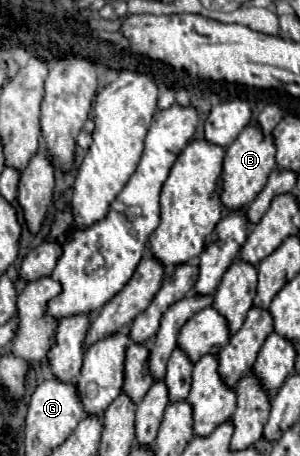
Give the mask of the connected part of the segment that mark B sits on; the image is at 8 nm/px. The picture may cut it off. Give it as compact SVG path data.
M247 126L237 140L225 150L225 160L223 160L223 194L221 194L221 204L229 212L239 212L245 210L255 196L263 190L263 184L267 182L269 172L275 168L275 146L271 144L271 136L259 136L259 130L255 126Z

